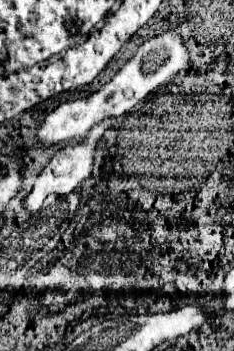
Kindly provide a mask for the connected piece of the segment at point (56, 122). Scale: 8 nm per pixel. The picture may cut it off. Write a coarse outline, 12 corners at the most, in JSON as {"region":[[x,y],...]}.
{"region":[[176,31],[146,41],[90,97],[60,103],[36,145],[84,137],[188,67]]}

